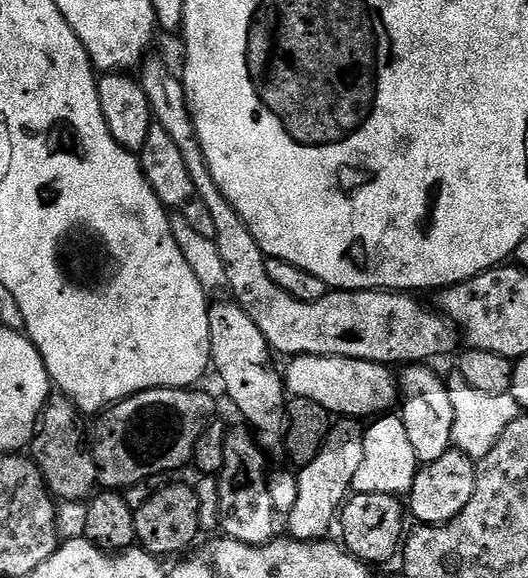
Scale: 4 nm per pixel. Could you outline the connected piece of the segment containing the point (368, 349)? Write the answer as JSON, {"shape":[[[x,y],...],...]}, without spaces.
{"shape":[[[155,55],[144,58],[138,69],[138,80],[144,86],[146,95],[150,99],[155,124],[160,125],[162,131],[166,131],[166,135],[170,135],[170,139],[174,139],[174,143],[178,143],[178,151],[182,151],[182,159],[186,159],[186,171],[190,171],[190,179],[194,179],[197,198],[204,204],[206,211],[210,211],[214,222],[218,255],[222,255],[222,267],[226,267],[227,292],[232,292],[229,293],[231,300],[240,305],[242,311],[246,311],[246,315],[258,325],[258,331],[262,331],[262,335],[266,335],[266,343],[273,354],[285,353],[285,358],[288,359],[302,355],[345,357],[346,359],[373,361],[389,367],[395,366],[394,363],[397,361],[400,367],[407,367],[413,363],[432,363],[435,357],[444,357],[447,353],[454,352],[453,354],[455,354],[457,352],[458,330],[456,326],[443,313],[435,308],[427,309],[422,302],[412,298],[415,296],[409,295],[407,292],[382,289],[337,289],[322,295],[322,299],[313,301],[299,301],[286,295],[286,291],[282,291],[282,287],[278,287],[278,283],[274,283],[274,279],[270,279],[270,275],[266,271],[266,258],[258,247],[254,235],[250,235],[250,227],[246,227],[246,223],[242,223],[238,211],[234,211],[234,207],[226,199],[226,195],[222,195],[222,191],[218,191],[218,183],[214,183],[214,175],[210,175],[210,167],[202,155],[202,147],[198,143],[198,135],[194,131],[194,123],[186,103],[183,80],[177,74],[175,77],[168,70],[167,63]]]}

